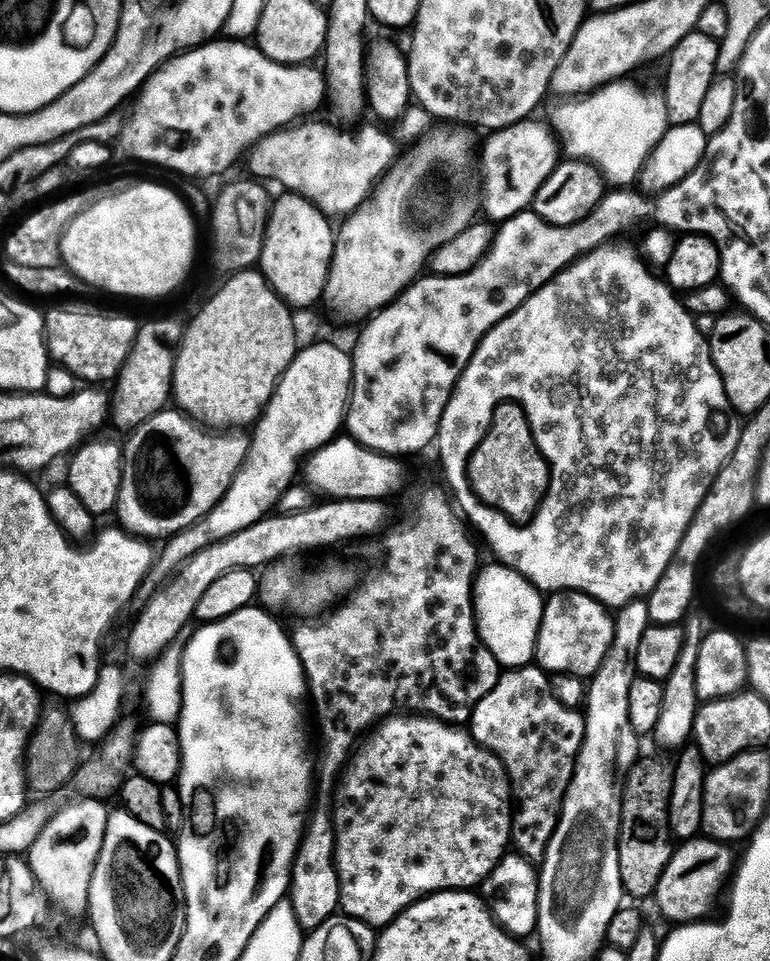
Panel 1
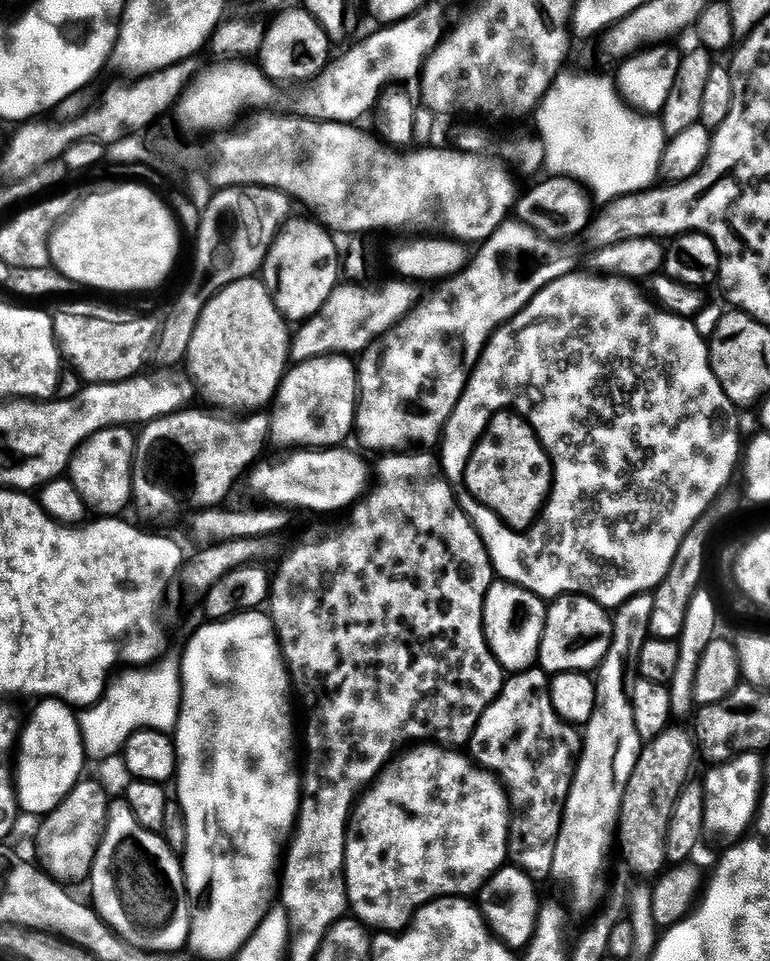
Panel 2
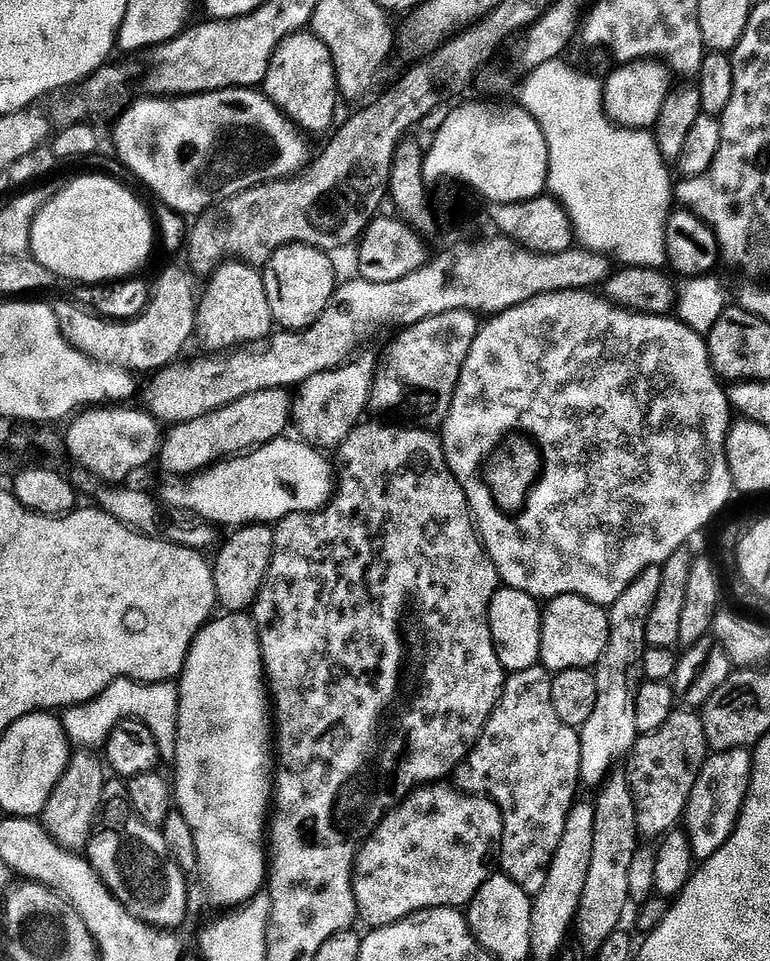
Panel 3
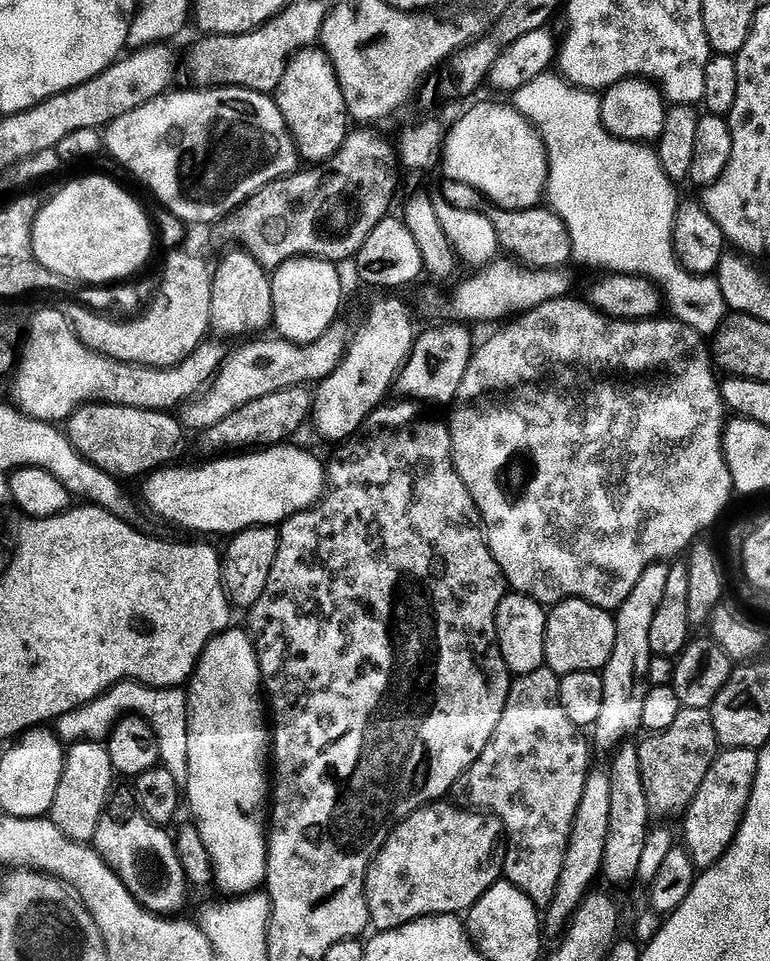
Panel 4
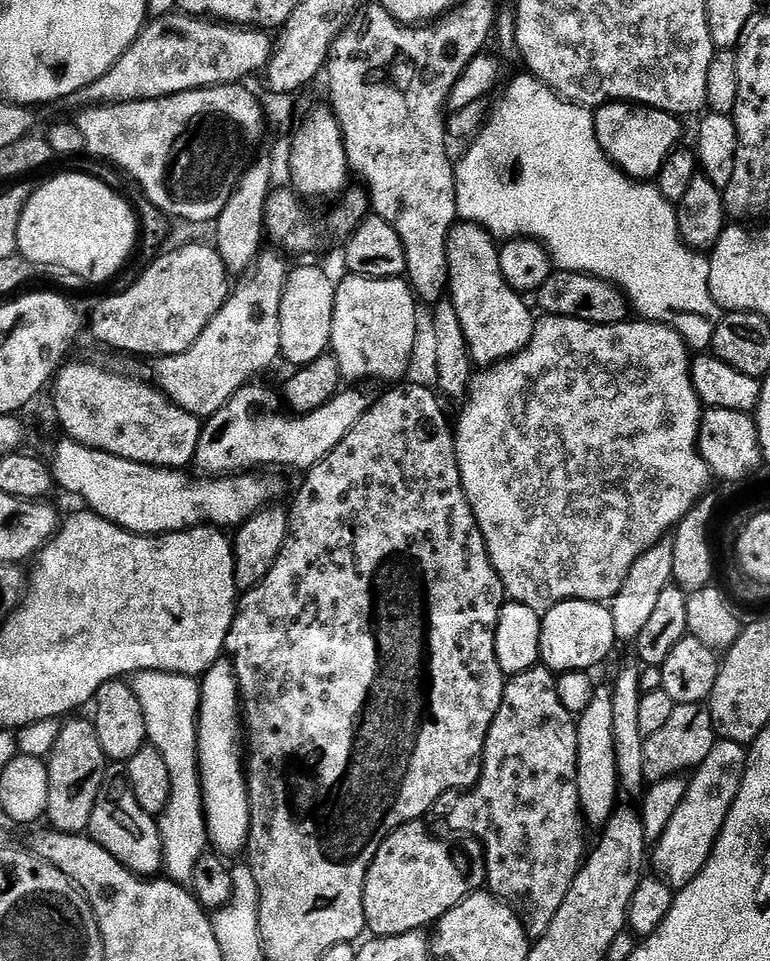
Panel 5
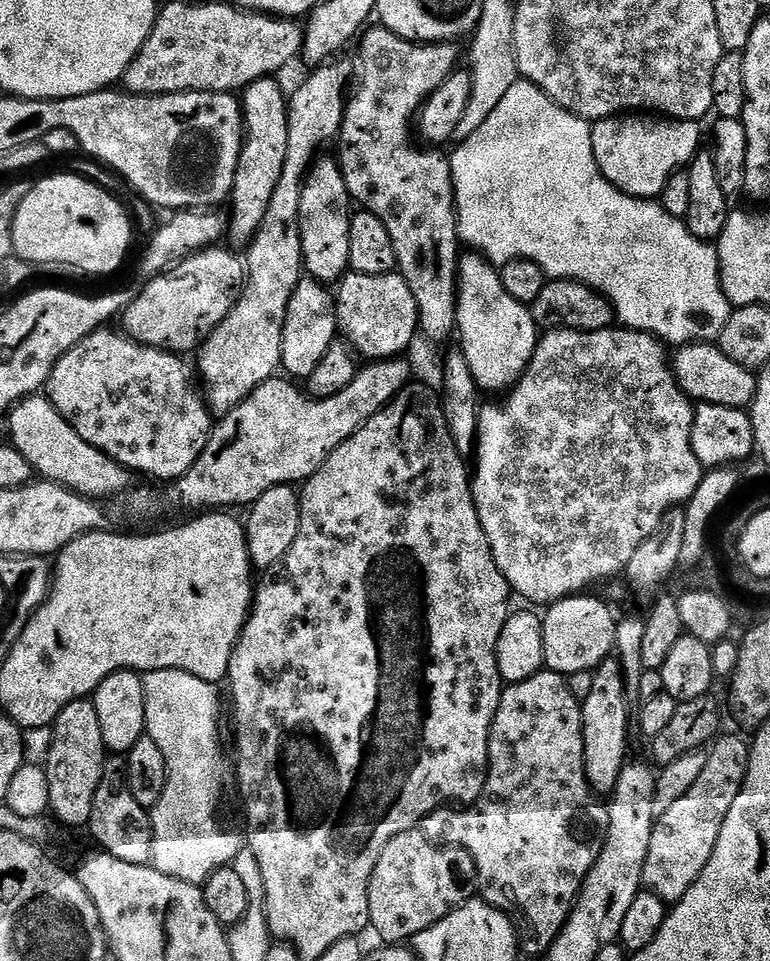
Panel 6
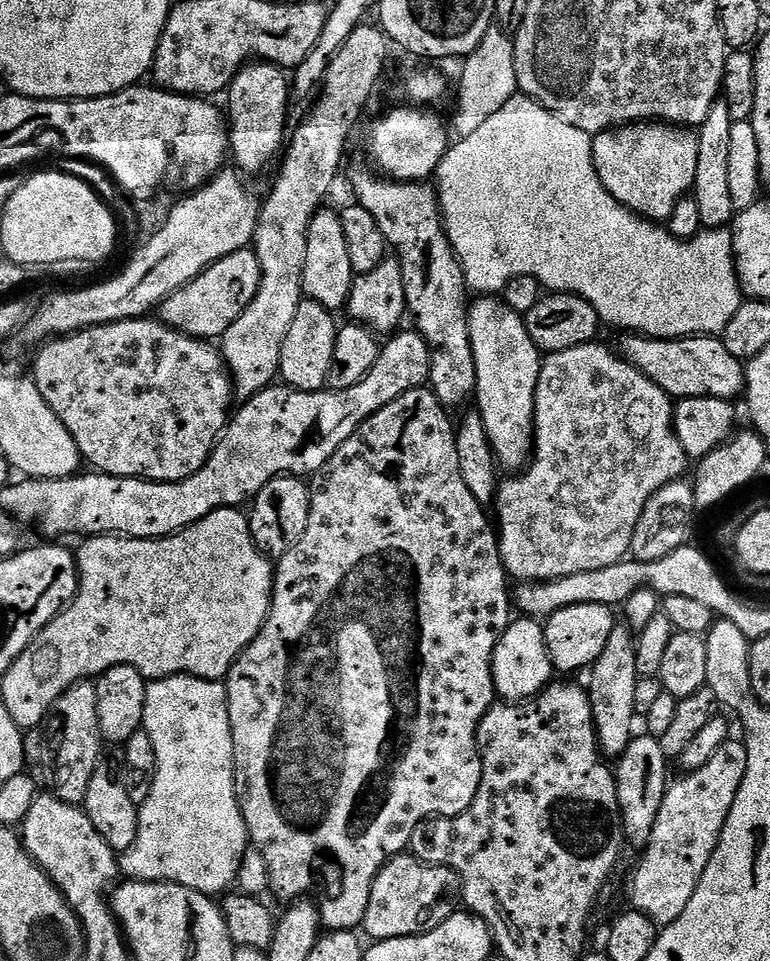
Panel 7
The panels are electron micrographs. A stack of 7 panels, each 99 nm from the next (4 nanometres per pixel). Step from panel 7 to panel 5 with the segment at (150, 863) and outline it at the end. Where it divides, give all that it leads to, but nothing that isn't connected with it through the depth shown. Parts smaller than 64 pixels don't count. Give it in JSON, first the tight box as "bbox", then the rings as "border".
{"bbox":[130,672,210,885],"border":[[[137,672],[131,677],[130,687],[138,702],[142,702],[142,714],[146,718],[151,747],[159,750],[162,758],[166,758],[166,766],[170,770],[170,802],[158,820],[160,838],[164,841],[162,868],[167,879],[187,885],[194,874],[195,864],[205,855],[210,844],[200,794],[200,763],[196,757],[200,680],[177,672]]]}

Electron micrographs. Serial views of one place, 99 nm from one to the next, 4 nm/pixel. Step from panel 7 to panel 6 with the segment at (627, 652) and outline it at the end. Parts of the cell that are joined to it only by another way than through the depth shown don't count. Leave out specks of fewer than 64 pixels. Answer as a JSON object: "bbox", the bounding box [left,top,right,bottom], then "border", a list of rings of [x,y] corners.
{"bbox":[582,658,628,794],"border":[[[609,658],[592,672],[593,686],[588,697],[582,700],[584,710],[584,769],[588,787],[593,793],[610,794],[616,789],[628,756],[628,703],[624,671],[619,659]]]}

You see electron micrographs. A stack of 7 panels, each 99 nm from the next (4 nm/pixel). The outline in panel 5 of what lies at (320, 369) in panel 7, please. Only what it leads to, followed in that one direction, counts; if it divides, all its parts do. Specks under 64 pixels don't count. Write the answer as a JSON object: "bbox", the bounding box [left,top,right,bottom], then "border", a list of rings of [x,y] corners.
{"bbox":[280,264,336,366],"border":[[[308,264],[305,268],[293,267],[289,271],[280,311],[280,354],[285,361],[288,359],[292,366],[312,364],[319,356],[329,351],[335,297],[336,284],[322,269]]]}

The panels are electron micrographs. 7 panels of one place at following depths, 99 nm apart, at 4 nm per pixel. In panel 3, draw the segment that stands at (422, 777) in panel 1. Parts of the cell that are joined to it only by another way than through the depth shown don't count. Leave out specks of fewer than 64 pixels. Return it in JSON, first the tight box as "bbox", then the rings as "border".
{"bbox":[352,782,504,929],"border":[[[431,782],[415,789],[380,820],[360,848],[356,869],[352,871],[352,889],[359,919],[365,920],[369,929],[397,924],[428,908],[463,909],[493,875],[494,861],[504,837],[504,815],[499,805],[487,795],[459,792],[446,783]]]}

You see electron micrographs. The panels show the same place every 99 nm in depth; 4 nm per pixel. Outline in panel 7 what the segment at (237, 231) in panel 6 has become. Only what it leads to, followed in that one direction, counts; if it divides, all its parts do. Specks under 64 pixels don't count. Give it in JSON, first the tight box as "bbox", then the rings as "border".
{"bbox":[226,62,289,173],"border":[[[249,62],[232,79],[232,85],[226,90],[227,96],[226,116],[230,121],[231,159],[236,159],[235,167],[241,173],[260,172],[276,155],[276,159],[281,155],[286,144],[286,133],[289,131],[289,73],[278,64]]]}

